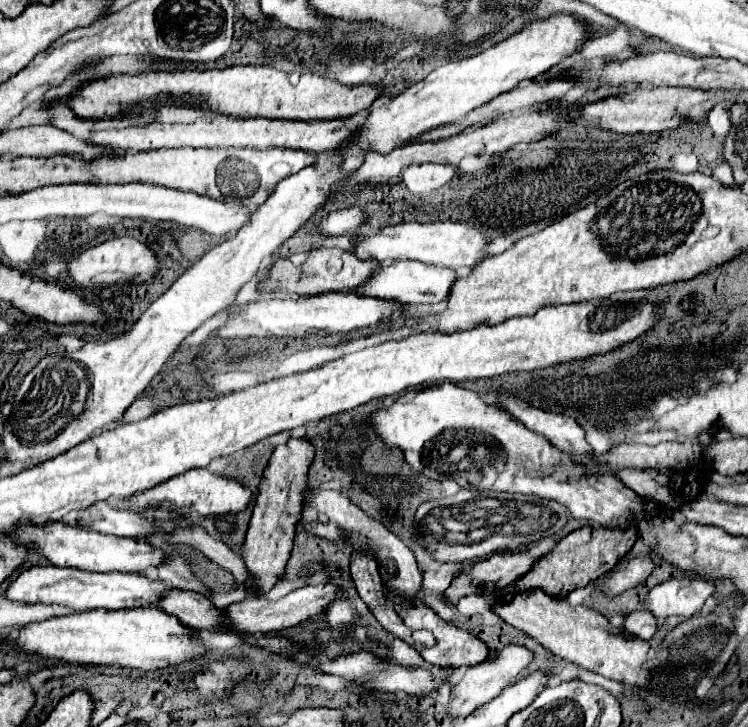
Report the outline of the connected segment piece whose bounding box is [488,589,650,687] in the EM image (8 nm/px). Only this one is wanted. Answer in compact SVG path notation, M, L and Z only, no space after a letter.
M540 589L518 593L510 603L504 603L500 597L494 595L488 601L488 605L502 621L524 631L556 657L562 657L592 673L604 675L620 683L640 687L648 683L650 671L644 667L644 663L648 661L648 643L626 637L620 629L614 629L608 623L608 619L594 609L582 605L574 607L566 599L552 599Z

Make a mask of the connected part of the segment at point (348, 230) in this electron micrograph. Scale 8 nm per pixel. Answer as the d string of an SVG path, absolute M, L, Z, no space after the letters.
M342 209L342 211L334 211L328 213L322 223L320 223L320 231L328 237L338 237L338 235L346 235L346 237L356 237L358 229L364 227L364 219L366 215L360 209Z

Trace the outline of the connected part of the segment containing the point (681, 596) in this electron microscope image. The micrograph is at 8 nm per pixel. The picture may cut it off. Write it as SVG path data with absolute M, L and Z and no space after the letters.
M670 579L656 585L644 601L644 609L656 619L692 617L714 593L714 583L704 579Z

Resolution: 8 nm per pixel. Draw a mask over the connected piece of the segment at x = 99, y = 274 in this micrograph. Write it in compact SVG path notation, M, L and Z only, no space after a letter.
M116 237L104 243L98 243L94 247L86 247L78 251L72 257L66 257L68 275L74 279L80 287L112 287L112 285L128 285L128 283L146 283L150 281L158 269L160 261L154 251L150 251L144 243L132 239L132 237Z

